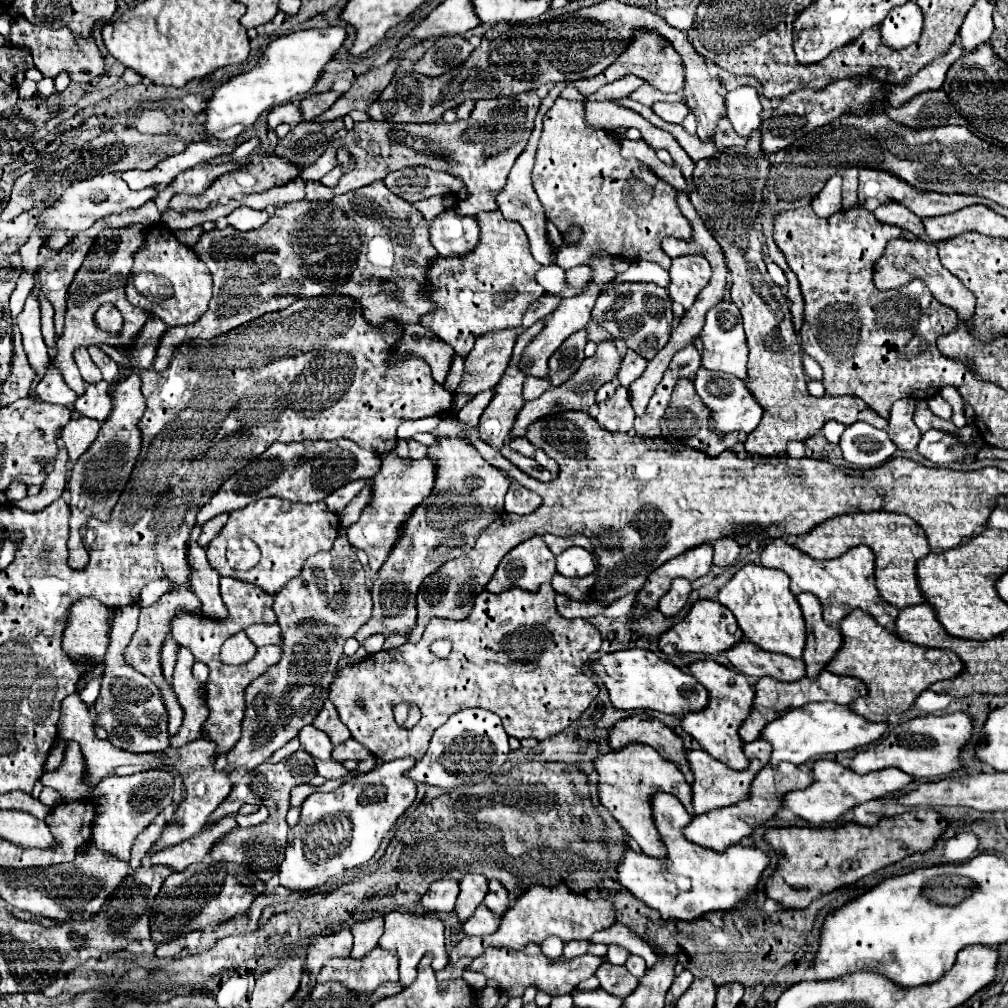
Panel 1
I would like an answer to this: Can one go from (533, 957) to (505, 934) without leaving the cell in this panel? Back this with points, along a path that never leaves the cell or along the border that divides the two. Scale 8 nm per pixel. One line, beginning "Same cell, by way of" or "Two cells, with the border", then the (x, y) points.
Two cells, with the border (470, 961), (478, 959), (491, 947), (504, 947), (520, 951), (531, 943), (540, 945)

